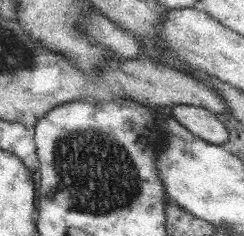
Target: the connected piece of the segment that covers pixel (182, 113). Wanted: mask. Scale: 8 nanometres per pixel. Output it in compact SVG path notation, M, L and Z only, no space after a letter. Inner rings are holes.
M187 104L172 106L167 113L187 128L194 136L210 144L223 145L228 138L228 128L213 112L204 107L195 107Z

